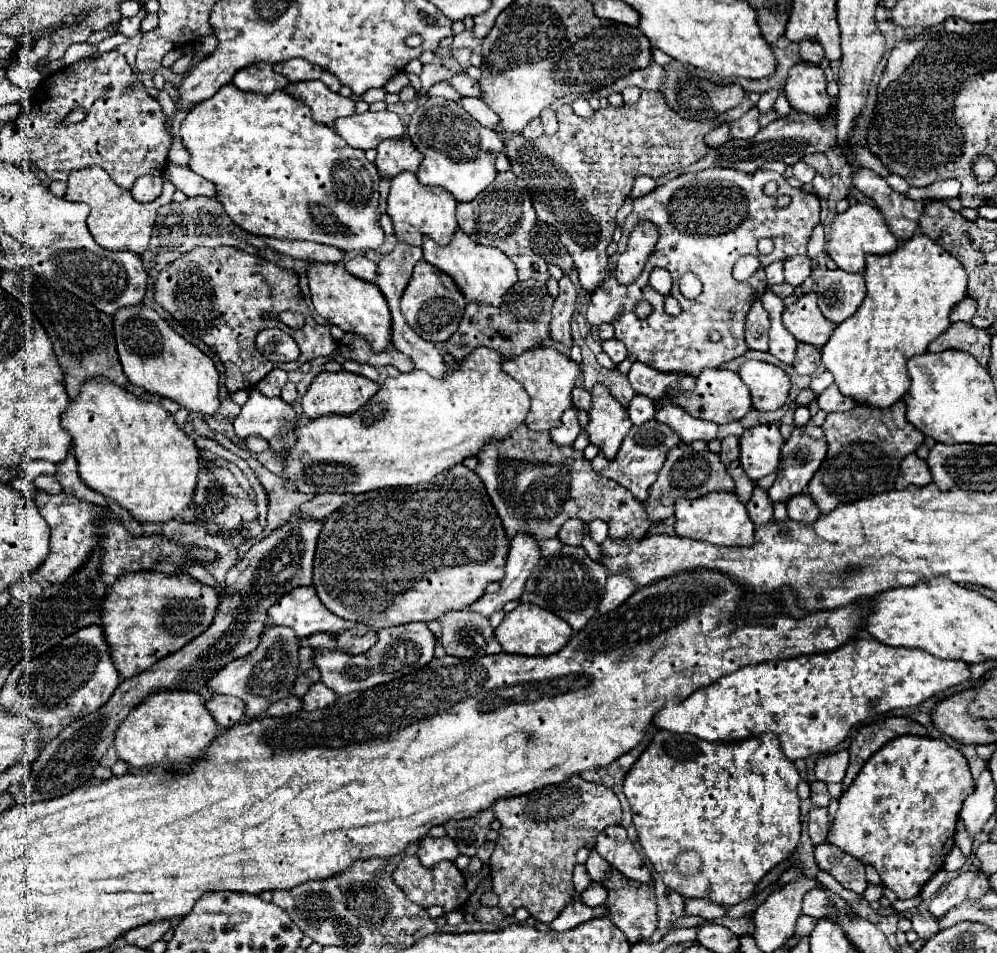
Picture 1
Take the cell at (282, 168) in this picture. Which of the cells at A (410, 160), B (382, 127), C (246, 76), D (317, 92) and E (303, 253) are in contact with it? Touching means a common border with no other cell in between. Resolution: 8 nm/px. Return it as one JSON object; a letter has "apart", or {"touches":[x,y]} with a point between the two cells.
{"A":{"touches":[377,170]},"B":{"touches":[347,142]},"C":{"touches":[254,90]},"D":{"touches":[308,107]},"E":{"touches":[307,240]}}

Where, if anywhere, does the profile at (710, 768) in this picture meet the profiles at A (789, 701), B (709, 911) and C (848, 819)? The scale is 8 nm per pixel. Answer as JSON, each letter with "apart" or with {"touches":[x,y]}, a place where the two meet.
{"A":{"touches":[732,741]},"B":{"touches":[709,900]},"C":"apart"}

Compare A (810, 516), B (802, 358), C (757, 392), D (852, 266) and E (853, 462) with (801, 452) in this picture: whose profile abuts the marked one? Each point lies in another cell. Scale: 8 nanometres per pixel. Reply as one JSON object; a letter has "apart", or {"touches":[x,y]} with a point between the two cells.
{"A":{"touches":[793,495]},"B":"apart","C":"apart","D":"apart","E":{"touches":[822,460]}}

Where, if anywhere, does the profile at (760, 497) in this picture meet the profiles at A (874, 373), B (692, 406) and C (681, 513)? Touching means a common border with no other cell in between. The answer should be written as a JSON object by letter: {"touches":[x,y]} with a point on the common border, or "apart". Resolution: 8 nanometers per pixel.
{"A":"apart","B":"apart","C":{"touches":[749,515]}}

